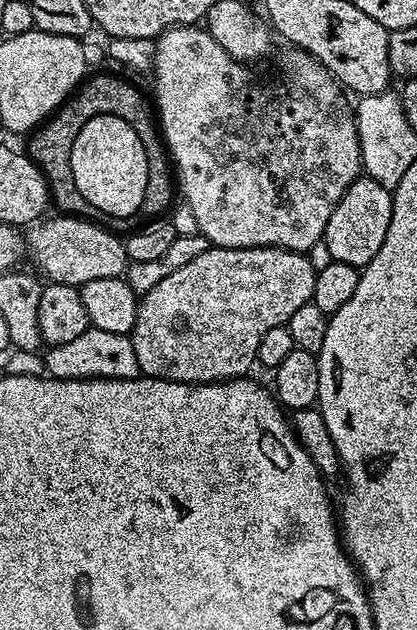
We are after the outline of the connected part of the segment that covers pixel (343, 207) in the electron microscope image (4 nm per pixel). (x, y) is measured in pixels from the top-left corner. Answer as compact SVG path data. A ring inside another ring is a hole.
M360 176L344 192L340 204L336 204L336 212L328 220L324 247L329 257L340 264L352 264L359 268L366 266L376 252L380 252L380 244L384 244L384 236L388 236L388 224L392 224L392 204L394 196L391 190L384 188L376 180Z

